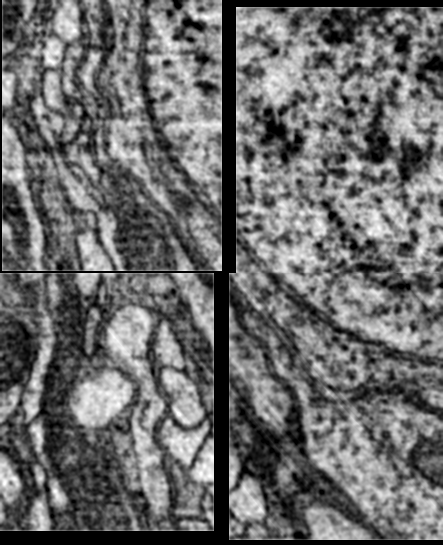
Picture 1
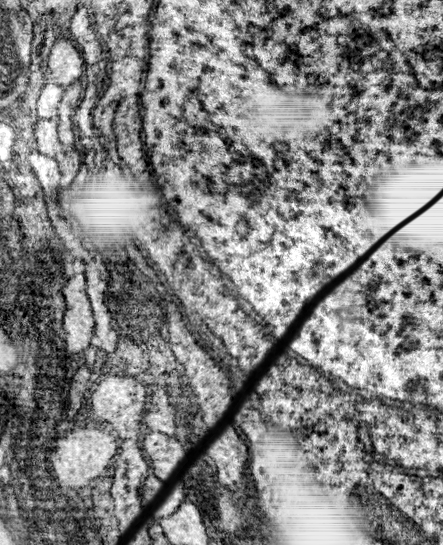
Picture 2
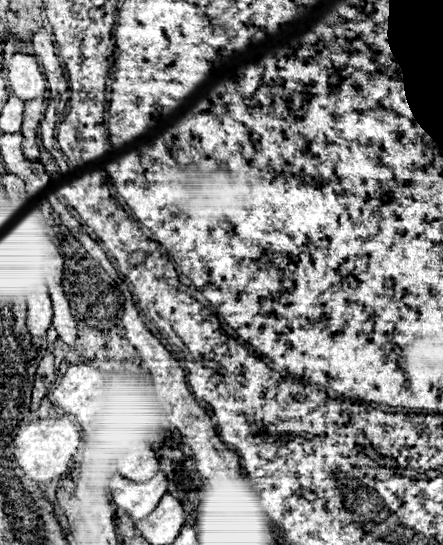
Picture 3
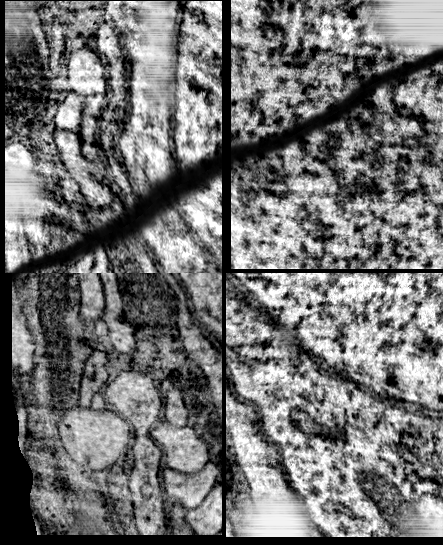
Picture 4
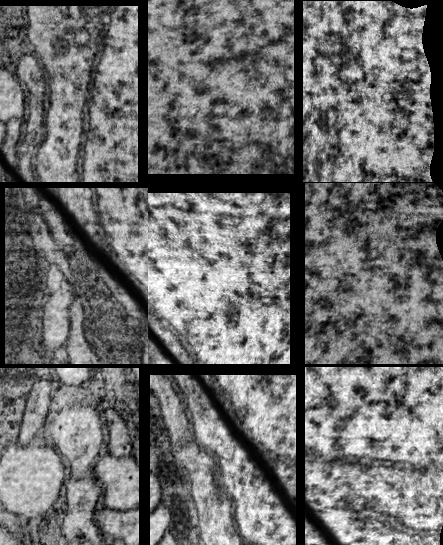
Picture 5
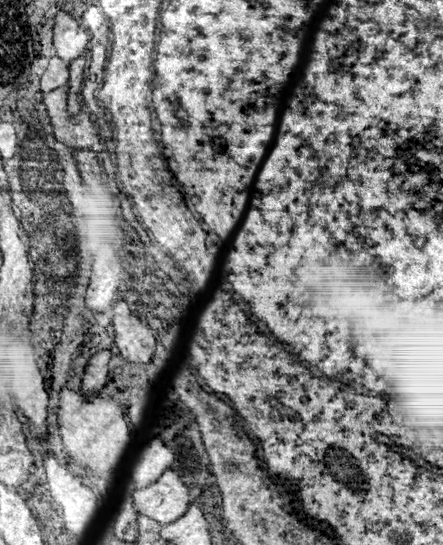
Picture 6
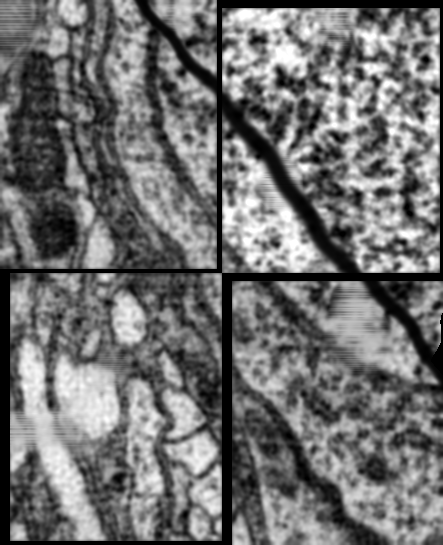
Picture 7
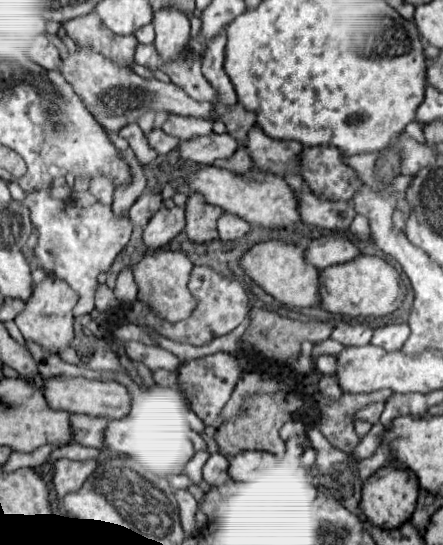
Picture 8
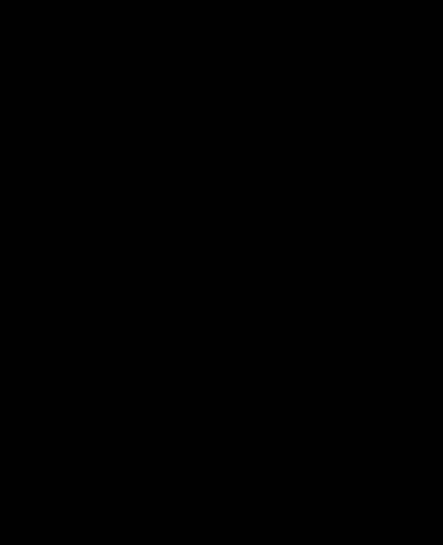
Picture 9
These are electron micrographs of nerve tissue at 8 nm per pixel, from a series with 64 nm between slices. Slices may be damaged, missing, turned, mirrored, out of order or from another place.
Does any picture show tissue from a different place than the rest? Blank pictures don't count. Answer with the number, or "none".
8

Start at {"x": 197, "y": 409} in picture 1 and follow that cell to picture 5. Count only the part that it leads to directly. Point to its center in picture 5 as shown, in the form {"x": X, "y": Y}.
{"x": 126, "y": 484}

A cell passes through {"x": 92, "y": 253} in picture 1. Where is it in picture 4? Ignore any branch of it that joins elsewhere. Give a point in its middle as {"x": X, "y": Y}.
{"x": 93, "y": 294}

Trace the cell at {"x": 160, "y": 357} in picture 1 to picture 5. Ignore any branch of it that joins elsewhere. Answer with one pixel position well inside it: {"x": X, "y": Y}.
{"x": 119, "y": 444}

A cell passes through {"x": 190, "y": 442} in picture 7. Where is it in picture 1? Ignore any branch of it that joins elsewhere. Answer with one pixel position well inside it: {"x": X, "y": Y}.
{"x": 183, "y": 445}

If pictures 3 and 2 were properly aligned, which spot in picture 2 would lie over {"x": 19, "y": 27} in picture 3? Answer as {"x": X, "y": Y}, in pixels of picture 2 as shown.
{"x": 60, "y": 8}

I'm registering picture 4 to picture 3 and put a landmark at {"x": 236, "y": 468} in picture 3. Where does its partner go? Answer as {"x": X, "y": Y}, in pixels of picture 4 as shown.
{"x": 273, "y": 466}

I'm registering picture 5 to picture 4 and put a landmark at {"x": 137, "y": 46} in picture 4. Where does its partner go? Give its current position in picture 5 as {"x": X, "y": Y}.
{"x": 55, "y": 81}

